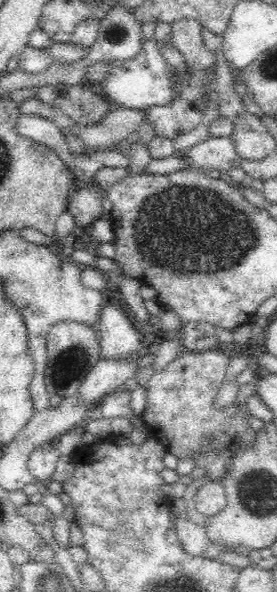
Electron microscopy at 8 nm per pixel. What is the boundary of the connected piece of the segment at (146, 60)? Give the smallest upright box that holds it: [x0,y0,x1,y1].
[96,36,180,112]

